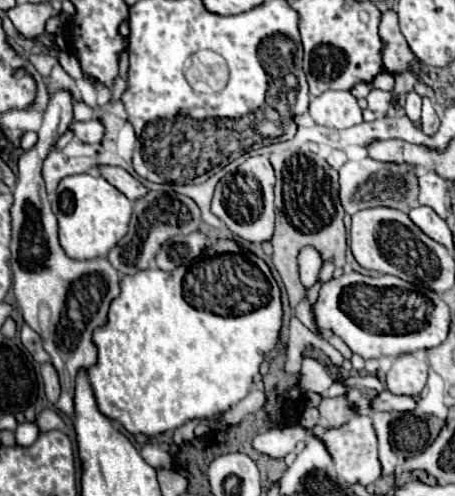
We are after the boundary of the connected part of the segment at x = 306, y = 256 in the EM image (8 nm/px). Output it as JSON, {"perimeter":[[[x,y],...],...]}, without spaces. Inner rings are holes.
{"perimeter":[[[303,248],[299,254],[299,274],[301,274],[301,282],[305,288],[311,288],[311,284],[317,280],[317,274],[321,270],[323,262],[317,250],[313,248]]]}

